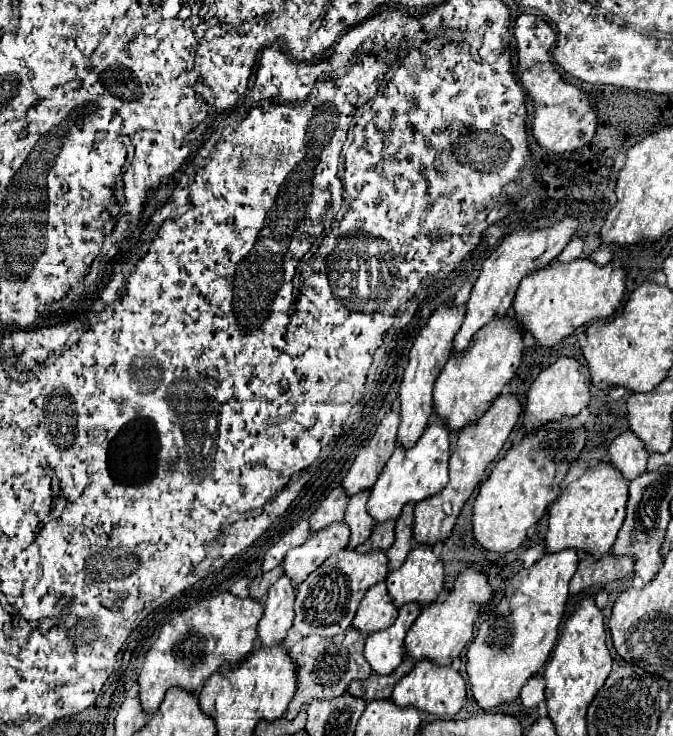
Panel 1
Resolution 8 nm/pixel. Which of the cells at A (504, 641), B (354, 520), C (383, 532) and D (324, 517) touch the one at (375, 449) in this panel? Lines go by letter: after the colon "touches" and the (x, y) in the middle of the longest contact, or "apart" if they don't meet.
A: apart
B: touches (359, 490)
C: apart
D: touches (344, 489)

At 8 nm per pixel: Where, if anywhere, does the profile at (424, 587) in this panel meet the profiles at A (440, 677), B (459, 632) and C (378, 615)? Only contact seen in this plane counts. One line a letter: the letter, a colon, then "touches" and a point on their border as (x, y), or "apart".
A: apart
B: touches (434, 601)
C: touches (390, 595)

